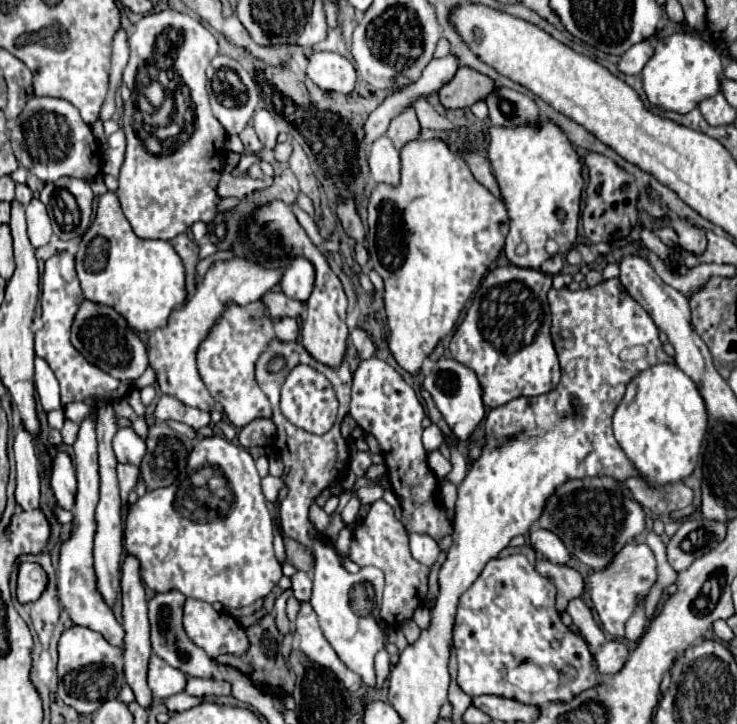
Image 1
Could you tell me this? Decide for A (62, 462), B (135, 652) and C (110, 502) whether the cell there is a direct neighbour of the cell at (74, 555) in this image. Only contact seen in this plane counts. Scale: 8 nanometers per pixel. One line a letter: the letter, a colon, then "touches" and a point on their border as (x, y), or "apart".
A: touches (76, 482)
B: touches (123, 630)
C: touches (95, 519)

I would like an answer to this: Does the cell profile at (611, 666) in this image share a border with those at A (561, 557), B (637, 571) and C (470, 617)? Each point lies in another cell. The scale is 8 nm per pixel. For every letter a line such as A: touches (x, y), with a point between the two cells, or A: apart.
A: apart
B: touches (617, 639)
C: touches (594, 666)

